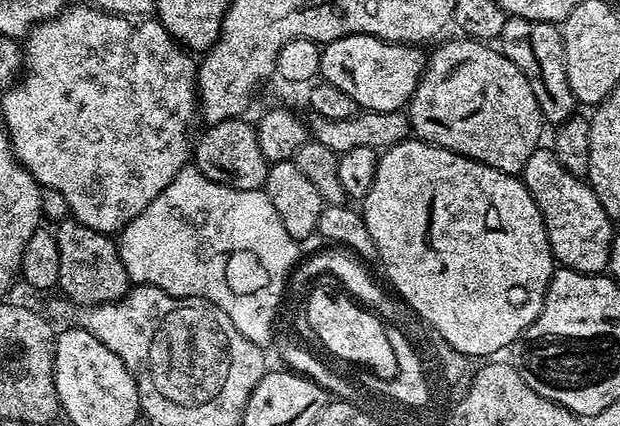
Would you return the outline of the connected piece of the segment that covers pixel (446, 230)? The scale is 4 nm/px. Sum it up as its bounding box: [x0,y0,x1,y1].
[360,138,556,358]

